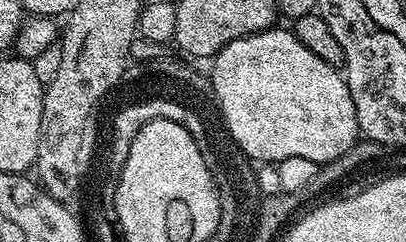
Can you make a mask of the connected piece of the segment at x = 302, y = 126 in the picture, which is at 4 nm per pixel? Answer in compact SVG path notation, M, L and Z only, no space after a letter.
M274 26L258 35L231 41L212 60L211 91L221 106L224 126L249 159L262 164L276 164L287 157L307 157L317 164L329 163L347 153L358 142L355 105L351 101L345 76L334 64L315 57L292 30Z

